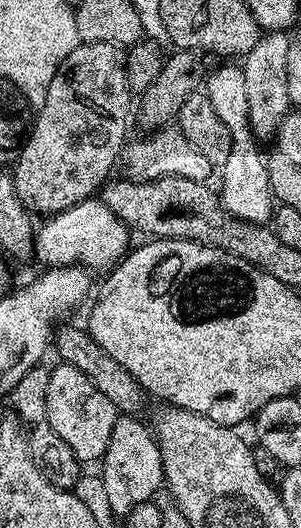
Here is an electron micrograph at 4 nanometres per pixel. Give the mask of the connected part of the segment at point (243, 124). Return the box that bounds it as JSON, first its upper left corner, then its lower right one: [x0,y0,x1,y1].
[203,66,275,224]

